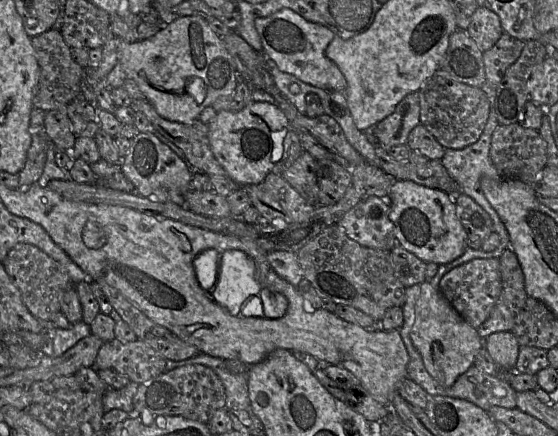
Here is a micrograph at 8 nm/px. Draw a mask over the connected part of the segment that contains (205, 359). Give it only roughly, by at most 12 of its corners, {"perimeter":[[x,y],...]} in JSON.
{"perimeter":[[199,353],[167,360],[165,370],[200,364],[221,380],[227,410],[250,405],[247,373],[231,373],[225,360]]}

